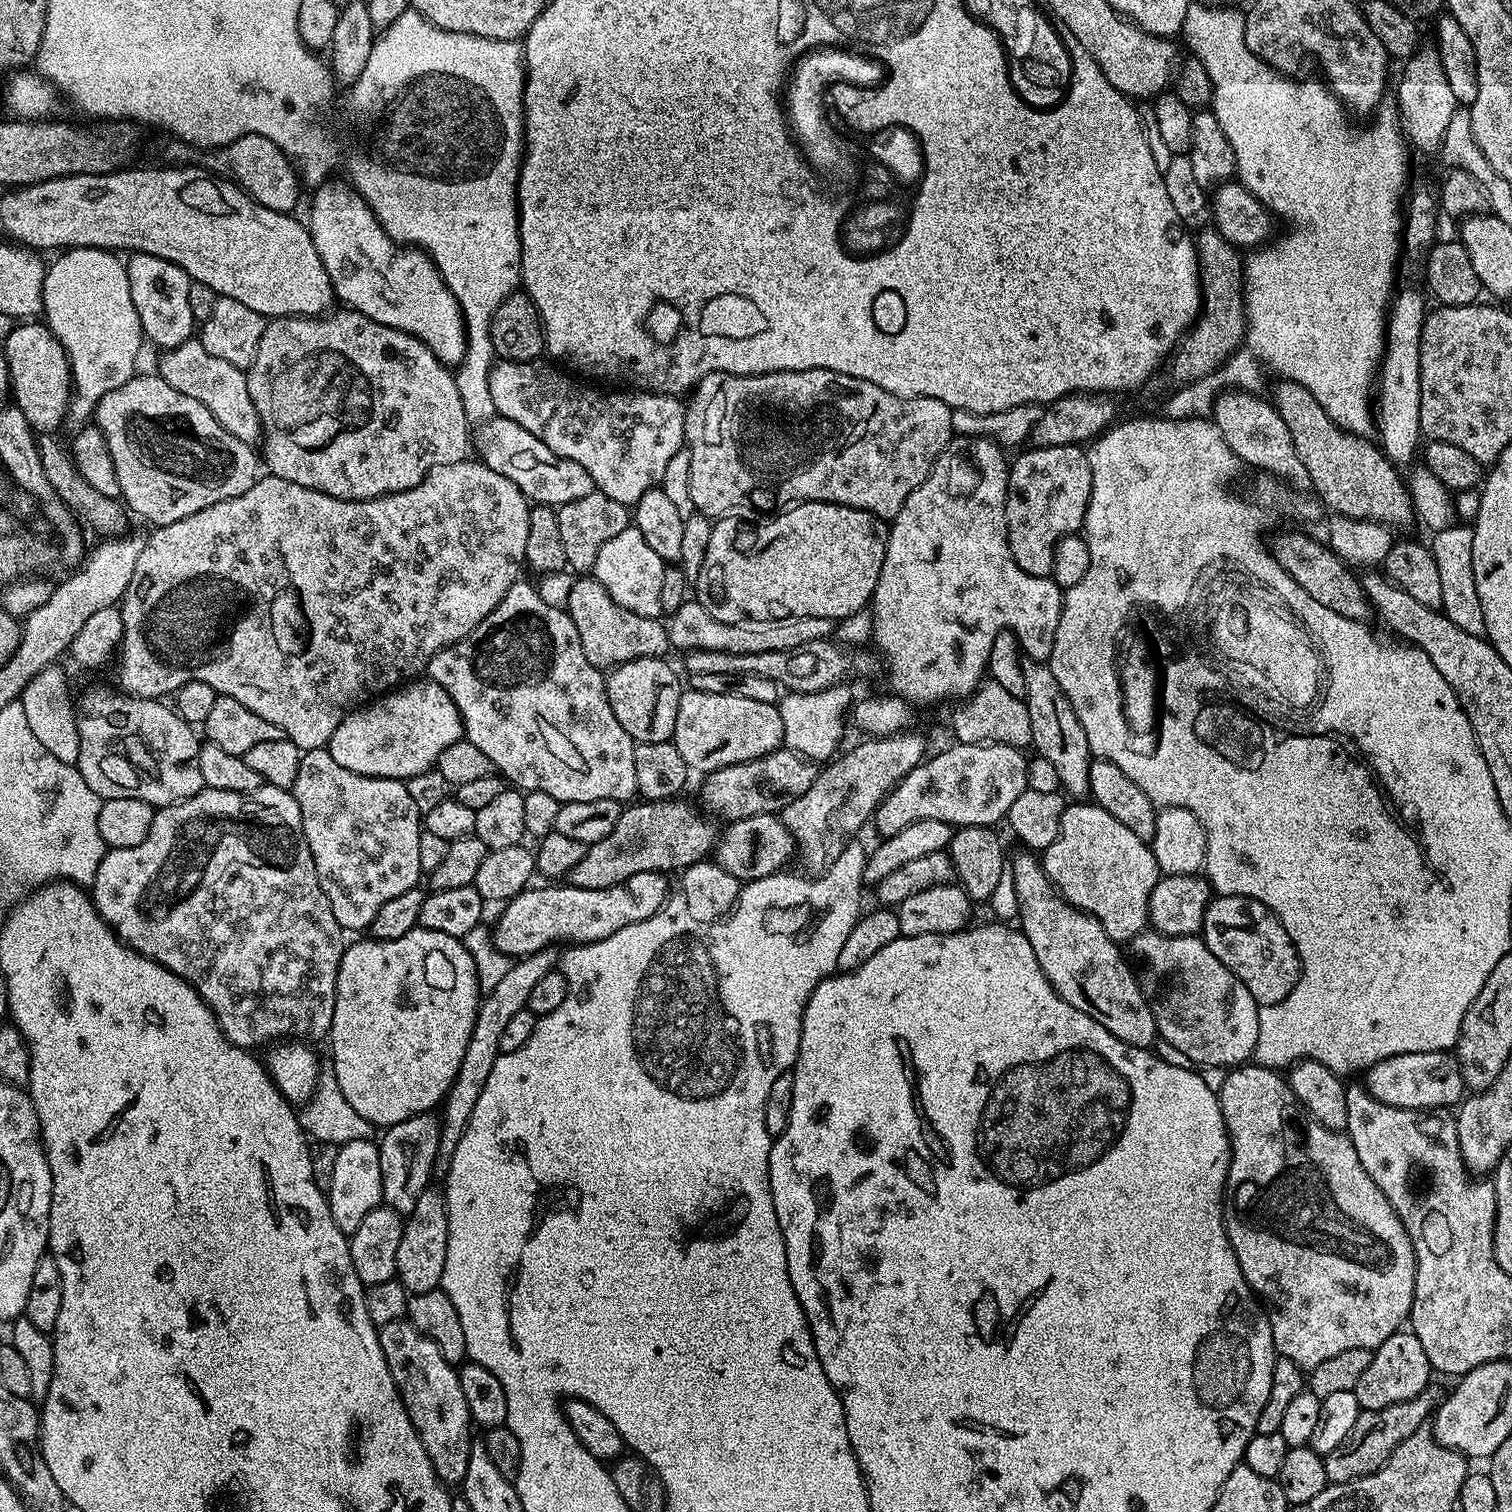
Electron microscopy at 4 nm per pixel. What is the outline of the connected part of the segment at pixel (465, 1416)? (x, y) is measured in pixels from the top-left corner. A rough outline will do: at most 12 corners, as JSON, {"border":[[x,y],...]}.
{"border":[[407,1318],[378,1331],[410,1422],[445,1486],[474,1443],[457,1369]]}

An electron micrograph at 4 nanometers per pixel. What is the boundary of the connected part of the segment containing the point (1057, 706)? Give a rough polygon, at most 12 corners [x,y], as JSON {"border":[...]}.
{"border":[[1025,659],[1031,747],[1069,797],[1091,793],[1086,730],[1047,663]]}

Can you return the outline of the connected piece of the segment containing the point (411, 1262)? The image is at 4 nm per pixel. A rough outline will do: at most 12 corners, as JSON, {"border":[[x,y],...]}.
{"border":[[427,1187],[406,1216],[395,1279],[440,1288],[448,1211]]}

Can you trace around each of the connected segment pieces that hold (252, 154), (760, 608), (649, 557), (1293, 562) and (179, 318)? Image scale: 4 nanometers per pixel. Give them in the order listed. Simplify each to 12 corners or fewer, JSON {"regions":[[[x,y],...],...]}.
{"regions":[[[246,134],[205,151],[203,167],[275,212],[297,211],[298,169]],[[823,500],[719,517],[694,581],[718,622],[869,607],[885,521]],[[630,526],[598,550],[618,606],[659,617],[666,562]],[[1280,532],[1272,557],[1326,610],[1373,615],[1361,579],[1323,539]],[[127,257],[130,298],[160,350],[194,336],[194,284],[166,258]]]}

